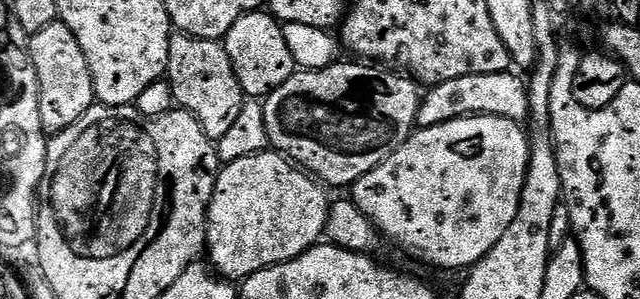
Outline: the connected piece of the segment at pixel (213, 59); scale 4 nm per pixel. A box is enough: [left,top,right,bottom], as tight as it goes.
[165,33,245,140]

